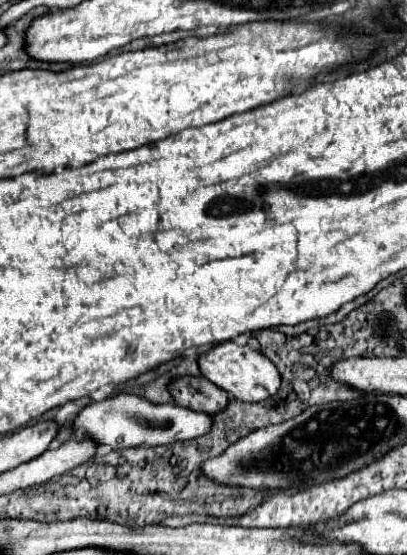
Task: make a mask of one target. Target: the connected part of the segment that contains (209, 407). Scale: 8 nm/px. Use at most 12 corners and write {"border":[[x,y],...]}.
{"border":[[205,376],[169,386],[177,406],[209,416],[225,410],[227,392]]}

